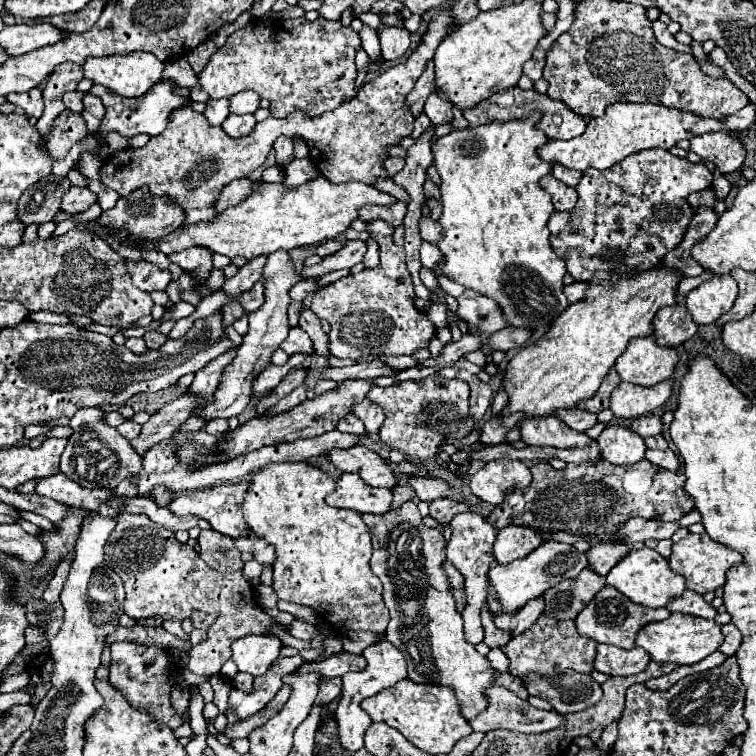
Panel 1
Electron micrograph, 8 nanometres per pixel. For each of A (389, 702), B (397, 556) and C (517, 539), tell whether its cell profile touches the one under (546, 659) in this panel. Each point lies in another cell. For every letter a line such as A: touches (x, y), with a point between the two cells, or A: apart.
A: apart
B: touches (515, 675)
C: apart

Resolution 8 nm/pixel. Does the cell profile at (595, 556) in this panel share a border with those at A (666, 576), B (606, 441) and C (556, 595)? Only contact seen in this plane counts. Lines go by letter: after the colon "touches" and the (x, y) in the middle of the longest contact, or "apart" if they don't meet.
A: touches (618, 562)
B: apart
C: touches (595, 571)

